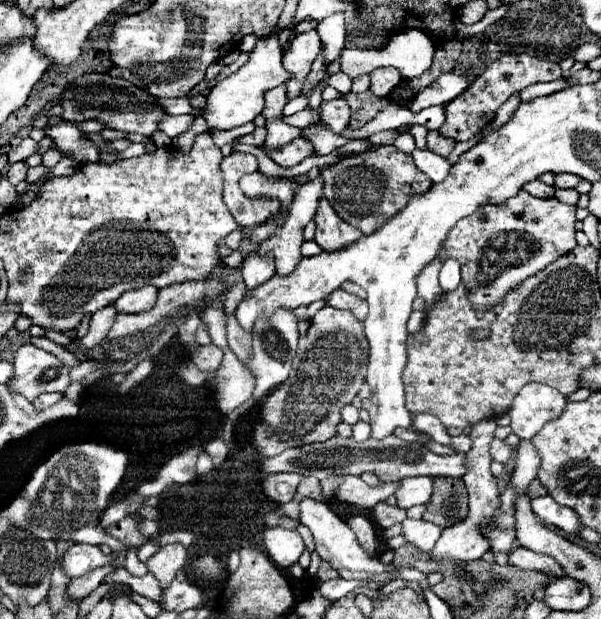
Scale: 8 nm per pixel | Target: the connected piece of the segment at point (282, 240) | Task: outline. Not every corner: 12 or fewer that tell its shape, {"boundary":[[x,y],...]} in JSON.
{"boundary":[[322,176],[300,184],[288,214],[270,218],[278,232],[264,240],[260,254],[276,258],[286,276],[302,258],[302,230],[314,218]]}

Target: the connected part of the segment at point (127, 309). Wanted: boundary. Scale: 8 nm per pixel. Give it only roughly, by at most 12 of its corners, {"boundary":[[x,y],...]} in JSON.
{"boundary":[[154,286],[124,292],[114,302],[122,314],[154,308]]}

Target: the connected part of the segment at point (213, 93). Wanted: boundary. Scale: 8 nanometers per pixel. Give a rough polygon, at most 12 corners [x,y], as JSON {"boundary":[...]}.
{"boundary":[[278,32],[258,40],[236,74],[216,82],[202,118],[232,130],[286,82]]}

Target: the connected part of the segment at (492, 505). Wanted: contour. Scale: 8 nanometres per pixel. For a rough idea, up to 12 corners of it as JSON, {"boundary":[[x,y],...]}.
{"boundary":[[496,420],[472,426],[474,442],[464,476],[470,514],[450,526],[432,556],[460,562],[490,550],[490,528],[500,506],[490,474]]}

